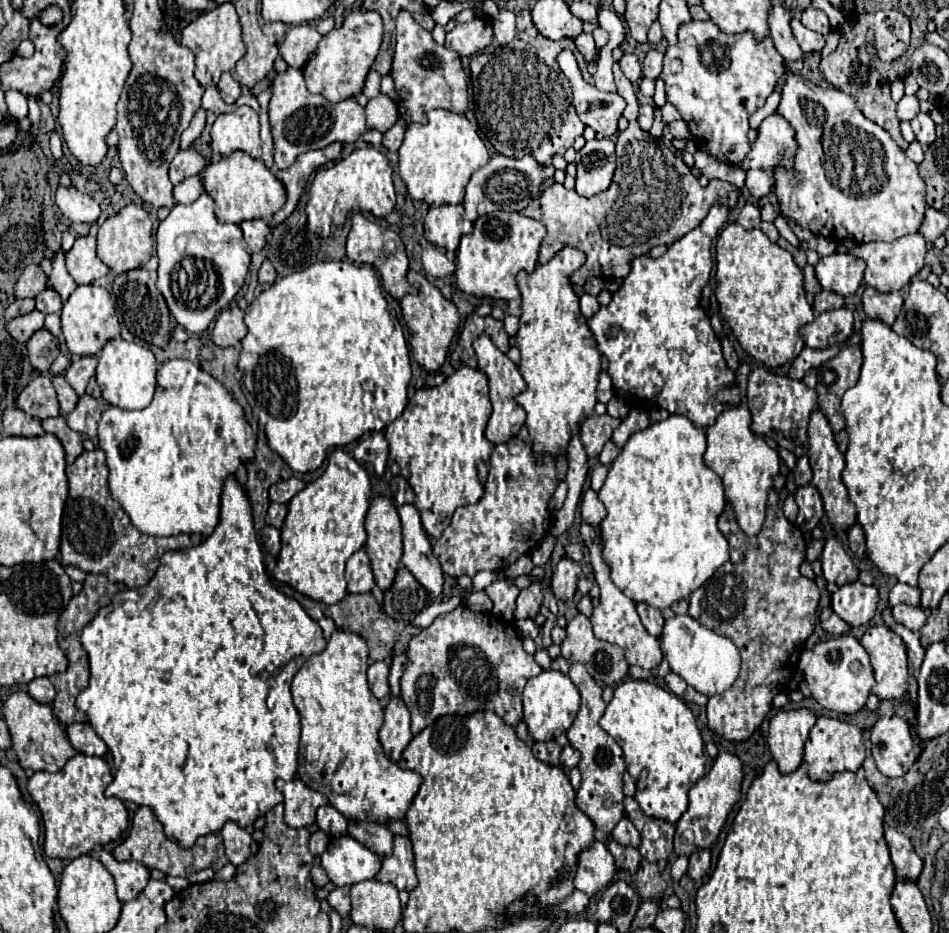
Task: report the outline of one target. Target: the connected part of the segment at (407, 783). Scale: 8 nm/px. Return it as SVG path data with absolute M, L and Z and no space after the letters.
M335 630L321 654L307 658L295 674L291 692L301 716L301 780L325 794L349 822L403 820L423 778L389 760L379 742L383 706L367 684L367 644L359 634Z

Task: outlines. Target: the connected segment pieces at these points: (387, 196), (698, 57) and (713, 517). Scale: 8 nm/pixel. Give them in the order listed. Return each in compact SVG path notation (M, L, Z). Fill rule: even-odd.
M373 146L357 148L347 158L317 170L311 182L309 200L305 207L309 230L321 238L327 238L331 234L329 228L343 226L347 214L351 212L369 212L379 218L387 216L395 206L395 190L393 190L391 174L393 170L387 158Z
M691 20L689 24L681 26L679 42L667 48L661 78L665 82L667 102L671 102L679 110L681 118L687 122L691 130L691 138L697 144L697 148L721 162L739 166L747 156L747 152L751 150L751 144L747 140L749 116L755 110L763 108L767 96L773 92L777 80L785 74L785 70L787 70L787 62L775 50L771 38L757 42L749 32L725 34L711 20L705 22Z
M669 416L649 428L635 432L609 466L609 474L599 490L607 516L599 524L603 540L603 560L611 570L611 580L633 602L645 602L659 610L689 598L713 572L729 560L729 544L717 528L717 518L725 506L721 478L703 464L707 448L705 430L687 418Z

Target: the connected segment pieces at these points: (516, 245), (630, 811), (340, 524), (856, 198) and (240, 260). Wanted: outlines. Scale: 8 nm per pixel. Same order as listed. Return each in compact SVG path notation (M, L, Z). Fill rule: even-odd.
M493 212L477 218L473 222L473 232L461 236L461 244L457 248L457 288L465 294L475 294L475 296L487 296L495 300L515 300L519 298L517 290L517 274L519 270L533 270L539 258L539 246L545 236L545 226L539 220L527 218L519 212Z
M625 798L625 810L627 818L637 826L641 834L641 848L639 848L641 856L649 862L667 860L673 852L675 826L671 822L645 816L637 806L635 798Z
M333 450L319 480L309 482L289 502L289 512L281 526L281 552L273 576L313 600L337 604L347 594L343 576L345 562L353 552L363 548L367 540L365 516L369 498L371 480L367 470L343 450Z
M787 72L779 110L795 126L799 144L793 174L785 174L785 170L777 170L775 174L775 194L781 212L797 224L807 226L811 232L831 240L849 238L855 242L893 242L919 230L927 202L925 182L917 174L917 164L905 156L887 130L861 114L855 100L847 98L847 94L837 88L819 88L803 76Z
M201 194L189 206L173 206L171 214L159 222L155 236L159 261L157 288L163 292L173 318L193 334L207 330L215 314L229 306L245 284L245 276L249 272L249 252L245 250L241 228L237 224L219 222L213 206L215 200L209 194ZM211 262L217 266L217 272Z

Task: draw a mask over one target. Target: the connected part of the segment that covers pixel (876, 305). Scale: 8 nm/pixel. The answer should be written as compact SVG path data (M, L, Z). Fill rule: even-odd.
M865 288L863 292L863 308L869 318L879 318L885 324L893 324L899 316L899 310L903 308L903 298L899 292L877 292L873 288Z

